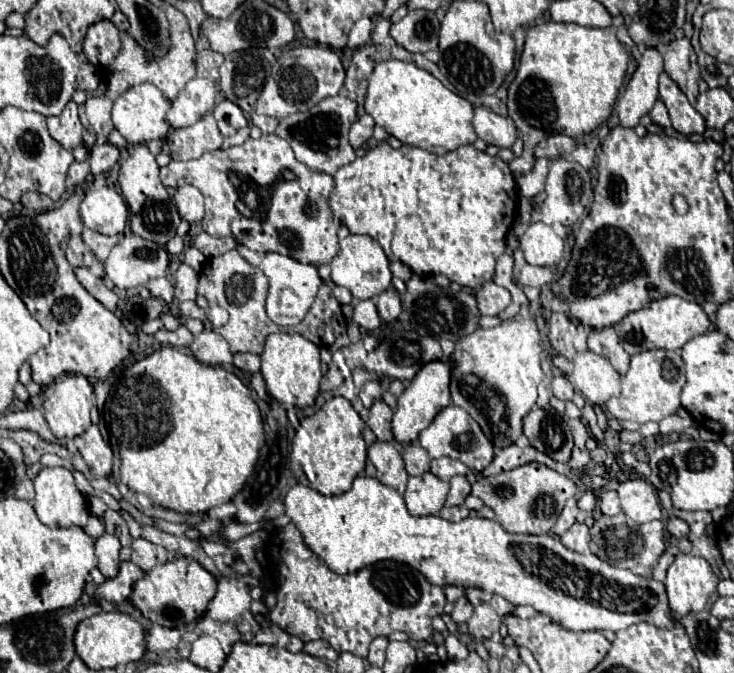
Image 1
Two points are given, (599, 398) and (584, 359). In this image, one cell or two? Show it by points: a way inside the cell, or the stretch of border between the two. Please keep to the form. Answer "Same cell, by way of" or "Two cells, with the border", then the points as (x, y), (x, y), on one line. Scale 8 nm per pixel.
Same cell, by way of (603, 377)

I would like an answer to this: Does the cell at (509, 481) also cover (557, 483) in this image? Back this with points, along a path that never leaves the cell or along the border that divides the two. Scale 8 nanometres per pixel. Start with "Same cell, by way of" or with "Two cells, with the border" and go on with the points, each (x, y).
Same cell, by way of (533, 481)

